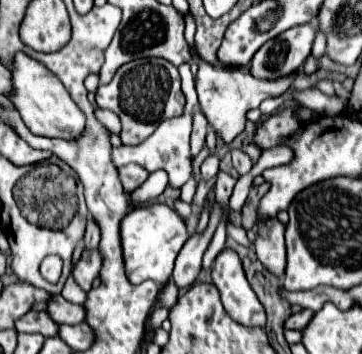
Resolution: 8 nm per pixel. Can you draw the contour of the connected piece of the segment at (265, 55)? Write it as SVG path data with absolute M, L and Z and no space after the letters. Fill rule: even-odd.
M308 23L292 27L266 41L258 49L258 55L254 55L250 61L250 75L256 75L258 79L278 79L282 75L292 75L308 59L314 37L316 29Z

